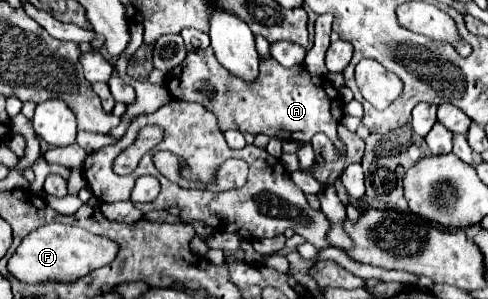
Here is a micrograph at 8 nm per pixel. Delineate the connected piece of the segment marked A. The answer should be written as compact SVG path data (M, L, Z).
M205 48L199 52L189 52L187 58L165 76L165 86L173 98L197 102L211 110L217 116L217 124L221 120L219 128L223 132L227 132L225 126L229 124L229 130L249 132L253 136L279 134L281 140L295 142L311 142L317 132L323 132L335 144L337 154L345 154L345 144L337 134L337 124L343 118L343 104L329 78L313 76L303 66L283 68L273 58L261 60L259 70L259 82L255 82L255 86L247 86L243 80L227 74L227 70L219 66L213 50Z

